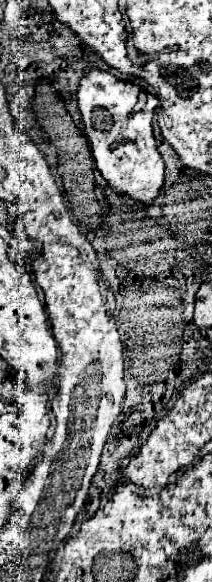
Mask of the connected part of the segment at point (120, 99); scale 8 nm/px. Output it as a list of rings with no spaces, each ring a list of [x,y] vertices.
[[[93,66],[83,72],[77,88],[77,104],[83,116],[85,136],[91,144],[99,172],[115,192],[129,194],[143,204],[151,204],[163,184],[163,160],[155,146],[151,128],[157,98],[149,94],[149,100],[145,100],[143,94],[143,104],[139,98],[141,88],[137,84],[119,80],[109,72]]]

